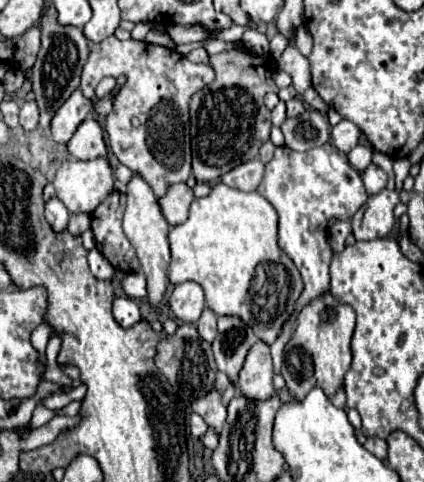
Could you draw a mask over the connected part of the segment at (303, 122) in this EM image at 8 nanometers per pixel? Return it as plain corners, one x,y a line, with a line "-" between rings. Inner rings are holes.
306,109
302,115
286,119
280,129
286,145
294,151
308,151
330,139
330,121
316,109

